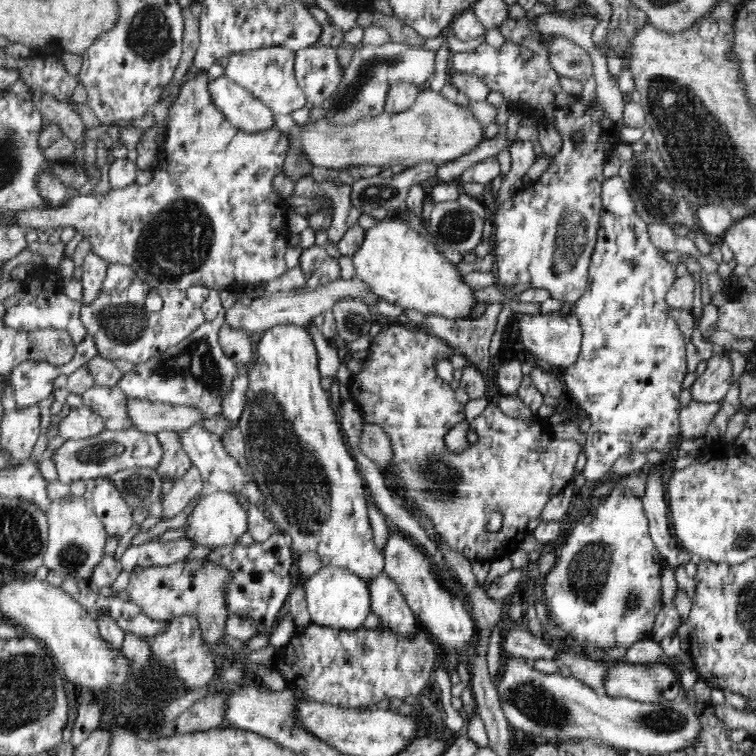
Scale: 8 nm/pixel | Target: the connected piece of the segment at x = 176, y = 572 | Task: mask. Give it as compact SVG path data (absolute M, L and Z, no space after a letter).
M207 557L193 559L186 562L174 562L170 566L146 566L146 568L134 568L130 570L129 583L126 587L129 600L136 603L148 616L156 620L168 620L182 615L192 615L198 619L201 628L201 638L206 647L222 646L224 648L225 624L228 616L225 615L225 602L223 602L223 582L231 580L231 574L221 564L213 564L207 560Z

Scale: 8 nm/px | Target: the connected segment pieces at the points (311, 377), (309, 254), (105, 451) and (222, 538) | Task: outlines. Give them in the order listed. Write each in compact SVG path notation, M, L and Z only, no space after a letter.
M280 324L279 326L265 330L260 336L260 342L256 346L256 353L259 358L251 367L251 370L246 373L249 379L249 386L247 391L247 406L240 416L240 421L237 422L241 432L243 432L244 441L246 442L247 454L246 460L250 465L250 472L252 479L257 484L260 494L264 497L265 504L265 518L275 526L276 532L290 539L290 547L293 554L298 557L307 552L318 554L320 562L324 567L338 567L350 571L352 574L359 576L365 582L370 583L370 580L375 579L376 576L384 570L384 557L374 543L372 536L372 527L370 527L370 518L368 517L368 501L369 496L365 482L359 473L357 462L353 459L350 447L346 444L345 438L342 434L338 416L332 410L330 404L331 396L321 386L321 377L318 369L318 354L316 352L315 342L309 331L304 326L295 326L295 324Z
M323 245L304 248L299 257L299 266L304 271L307 286L312 292L326 283L340 279L340 264L332 258Z
M137 427L112 430L105 429L92 438L68 439L56 449L52 460L55 463L58 480L65 485L90 478L106 478L119 470L139 468L140 470L156 469L163 460L162 443L157 434L142 432Z
M217 491L200 498L200 502L187 516L185 526L185 538L191 540L195 546L218 548L236 543L236 540L247 532L247 514L242 509L238 496L229 492Z

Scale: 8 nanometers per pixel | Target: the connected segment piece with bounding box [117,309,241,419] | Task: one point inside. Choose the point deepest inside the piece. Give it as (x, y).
(195, 373)

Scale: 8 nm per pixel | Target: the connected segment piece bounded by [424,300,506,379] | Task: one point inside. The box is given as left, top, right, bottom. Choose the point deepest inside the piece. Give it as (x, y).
(471, 339)

